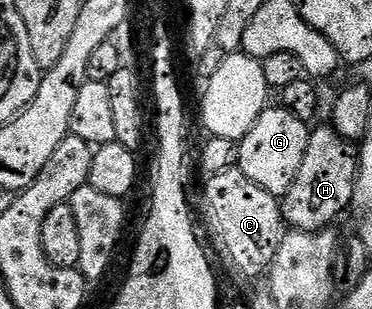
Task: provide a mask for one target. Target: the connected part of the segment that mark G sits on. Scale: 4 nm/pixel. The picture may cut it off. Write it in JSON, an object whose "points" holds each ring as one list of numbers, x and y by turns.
{"points":[[269,106,250,126,250,134,239,141,240,163,239,167,250,182,258,182,262,190,283,198,286,190,294,183,298,170,302,166,302,157,306,155,306,142,308,141,309,125,303,120,294,118,290,110,282,106]]}

